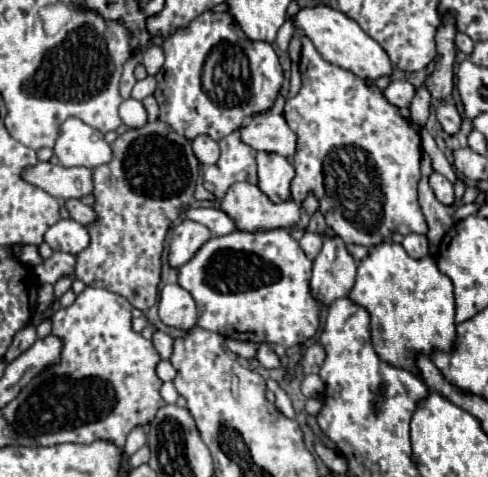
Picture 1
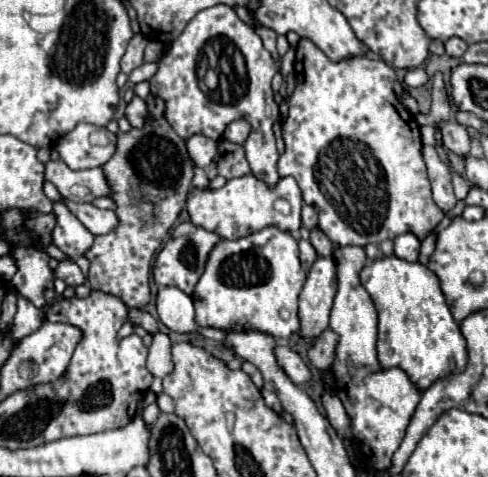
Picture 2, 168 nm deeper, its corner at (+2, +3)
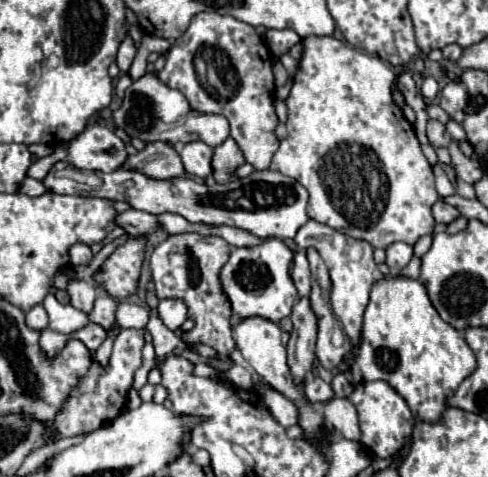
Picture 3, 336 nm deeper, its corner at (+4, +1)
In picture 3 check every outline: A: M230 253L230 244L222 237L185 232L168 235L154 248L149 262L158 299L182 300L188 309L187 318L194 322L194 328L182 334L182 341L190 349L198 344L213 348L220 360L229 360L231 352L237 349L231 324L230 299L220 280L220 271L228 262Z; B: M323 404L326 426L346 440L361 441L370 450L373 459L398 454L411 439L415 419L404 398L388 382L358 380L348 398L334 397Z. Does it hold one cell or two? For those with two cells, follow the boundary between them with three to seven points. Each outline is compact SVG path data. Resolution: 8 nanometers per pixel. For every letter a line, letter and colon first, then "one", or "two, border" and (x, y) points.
A: one
B: two, border (347, 398), (357, 413), (361, 440)

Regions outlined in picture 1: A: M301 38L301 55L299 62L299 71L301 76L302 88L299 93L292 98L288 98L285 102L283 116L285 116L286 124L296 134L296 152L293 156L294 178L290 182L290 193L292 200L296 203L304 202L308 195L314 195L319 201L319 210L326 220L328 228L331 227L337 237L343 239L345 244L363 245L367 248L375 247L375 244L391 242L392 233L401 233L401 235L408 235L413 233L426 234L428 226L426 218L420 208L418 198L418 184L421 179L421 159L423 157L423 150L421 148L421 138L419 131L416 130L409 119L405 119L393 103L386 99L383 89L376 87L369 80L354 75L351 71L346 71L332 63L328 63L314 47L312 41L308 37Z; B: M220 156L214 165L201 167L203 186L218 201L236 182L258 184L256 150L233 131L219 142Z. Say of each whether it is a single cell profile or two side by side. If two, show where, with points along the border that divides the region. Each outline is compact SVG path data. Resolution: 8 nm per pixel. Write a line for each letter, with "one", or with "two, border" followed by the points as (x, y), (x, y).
A: one
B: one

